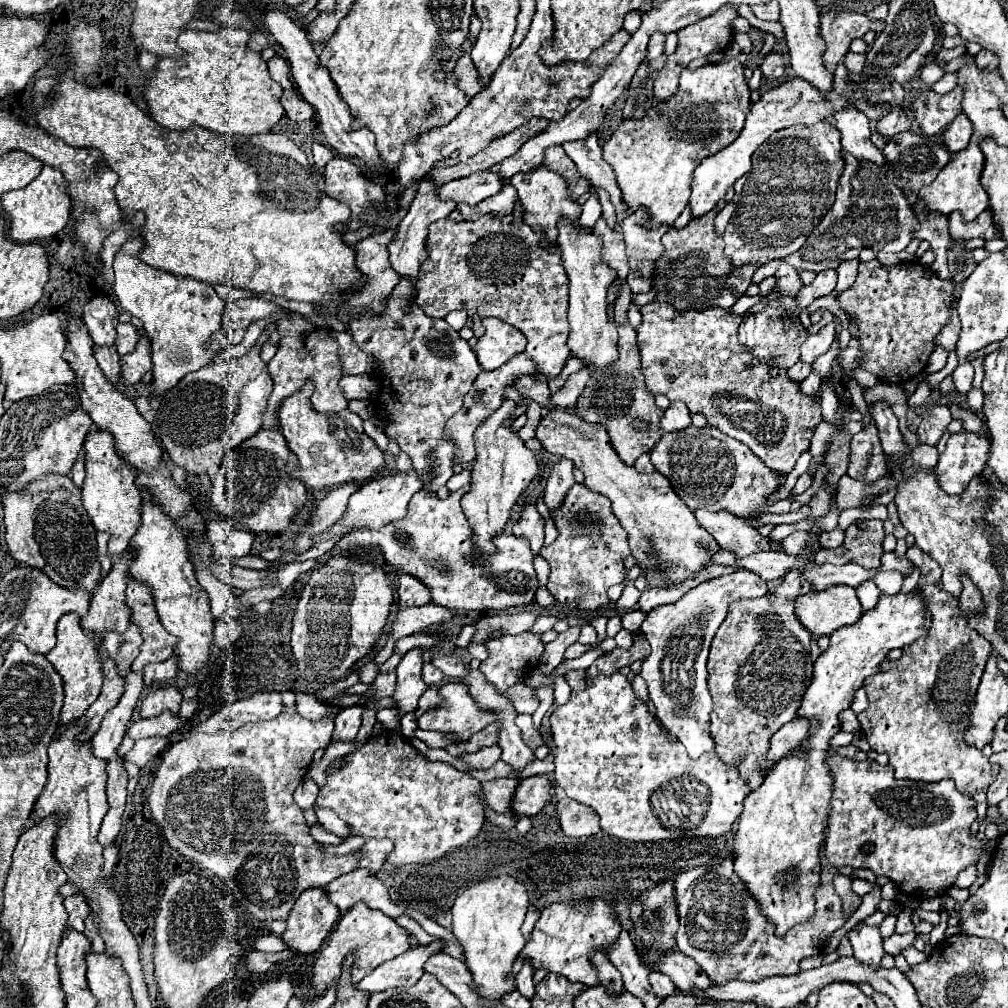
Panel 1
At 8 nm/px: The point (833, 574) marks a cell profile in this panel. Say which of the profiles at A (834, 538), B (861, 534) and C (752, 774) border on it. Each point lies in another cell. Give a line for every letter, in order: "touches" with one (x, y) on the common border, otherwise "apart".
A: apart
B: touches (846, 563)
C: touches (810, 581)

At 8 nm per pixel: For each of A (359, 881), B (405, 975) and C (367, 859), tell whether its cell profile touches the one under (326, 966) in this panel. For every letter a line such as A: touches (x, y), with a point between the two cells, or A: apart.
A: touches (368, 907)
B: touches (381, 965)
C: apart

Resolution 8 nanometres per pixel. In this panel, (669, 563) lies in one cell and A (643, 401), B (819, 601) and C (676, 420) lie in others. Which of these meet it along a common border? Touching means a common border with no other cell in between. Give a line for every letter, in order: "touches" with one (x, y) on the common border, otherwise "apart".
A: touches (607, 436)
B: apart
C: apart

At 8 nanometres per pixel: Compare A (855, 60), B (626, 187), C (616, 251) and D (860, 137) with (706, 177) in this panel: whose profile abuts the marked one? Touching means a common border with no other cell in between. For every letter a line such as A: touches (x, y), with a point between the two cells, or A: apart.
A: touches (845, 65)
B: touches (718, 151)
C: apart
D: touches (841, 109)

